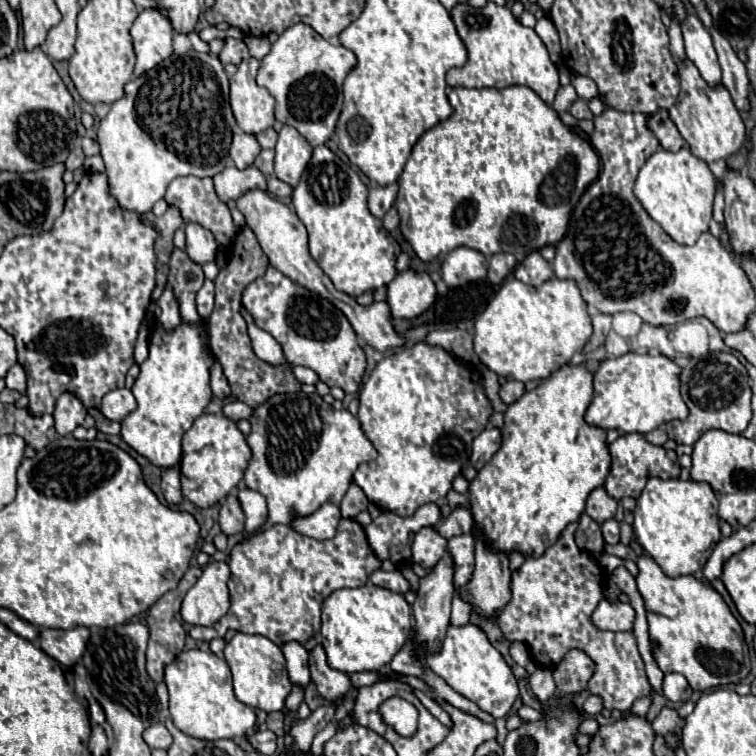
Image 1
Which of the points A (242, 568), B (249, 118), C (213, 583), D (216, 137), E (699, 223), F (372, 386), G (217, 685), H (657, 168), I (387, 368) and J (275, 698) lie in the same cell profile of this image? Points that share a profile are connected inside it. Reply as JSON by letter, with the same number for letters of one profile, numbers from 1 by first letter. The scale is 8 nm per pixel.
{"A":1,"B":2,"C":3,"D":4,"E":5,"F":6,"G":7,"H":5,"I":6,"J":8}

